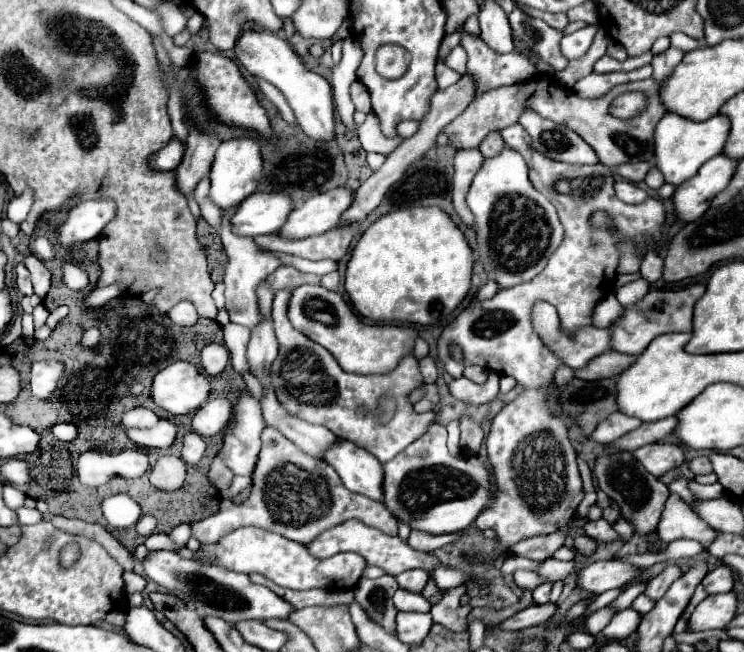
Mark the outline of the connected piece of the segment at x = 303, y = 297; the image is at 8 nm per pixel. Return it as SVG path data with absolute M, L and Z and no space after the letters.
M299 286L291 292L287 316L295 330L303 332L313 342L327 348L345 372L355 374L385 374L391 372L397 362L413 350L415 330L399 324L365 324L349 308L339 292L331 292L323 286Z

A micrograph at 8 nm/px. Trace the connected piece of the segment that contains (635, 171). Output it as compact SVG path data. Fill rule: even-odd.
M635 162L635 164L625 164L625 166L617 166L615 174L621 176L623 180L629 182L641 182L649 170L649 162Z

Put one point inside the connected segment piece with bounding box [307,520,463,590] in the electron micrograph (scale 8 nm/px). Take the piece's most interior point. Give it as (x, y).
(392, 554)

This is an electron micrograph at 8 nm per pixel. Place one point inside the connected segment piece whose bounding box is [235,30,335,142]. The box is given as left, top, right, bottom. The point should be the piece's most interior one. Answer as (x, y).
(262, 54)

